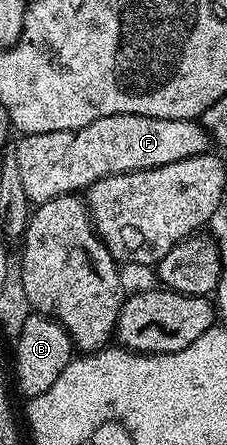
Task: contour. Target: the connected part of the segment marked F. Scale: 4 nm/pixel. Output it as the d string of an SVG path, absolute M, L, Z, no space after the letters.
M110 114L78 130L21 135L16 148L26 198L38 205L50 202L50 198L83 193L91 184L107 176L170 166L170 162L205 155L208 146L209 134L196 120Z

